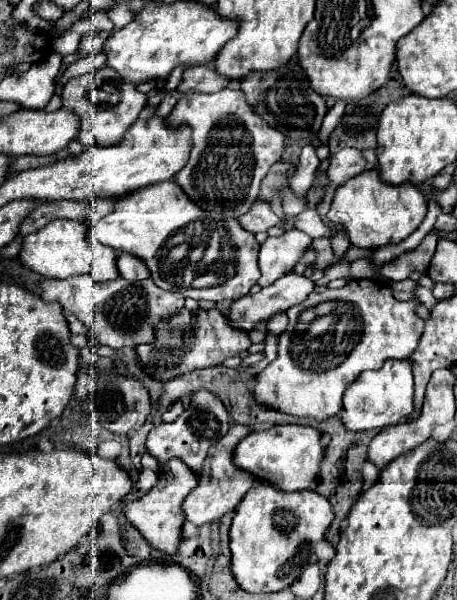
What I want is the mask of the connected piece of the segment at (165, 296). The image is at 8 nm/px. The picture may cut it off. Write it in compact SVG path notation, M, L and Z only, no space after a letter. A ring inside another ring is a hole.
M75 275L67 279L43 279L39 283L41 297L51 303L57 301L63 309L79 317L101 345L111 349L135 347L153 341L153 325L159 319L169 319L183 307L183 295L159 289L153 279L127 281L117 277L113 281L97 283L89 275Z

